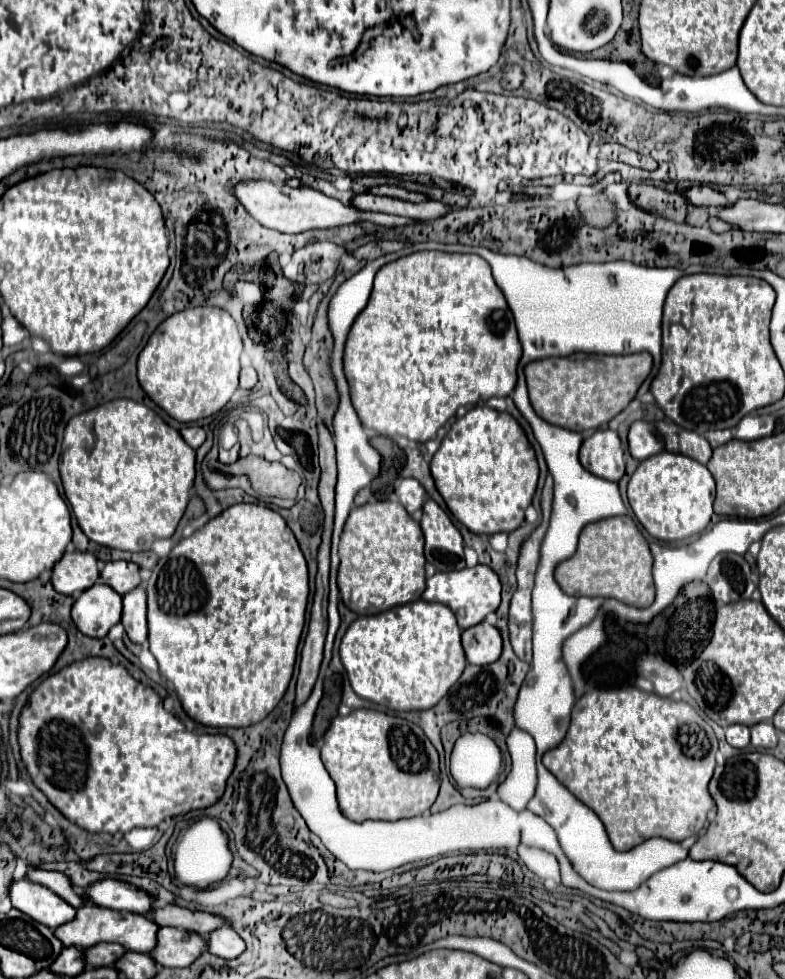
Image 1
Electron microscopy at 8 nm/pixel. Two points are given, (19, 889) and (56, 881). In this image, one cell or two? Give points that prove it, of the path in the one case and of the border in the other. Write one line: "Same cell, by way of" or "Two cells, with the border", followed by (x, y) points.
Two cells, with the border (28, 879), (52, 890), (76, 909)

